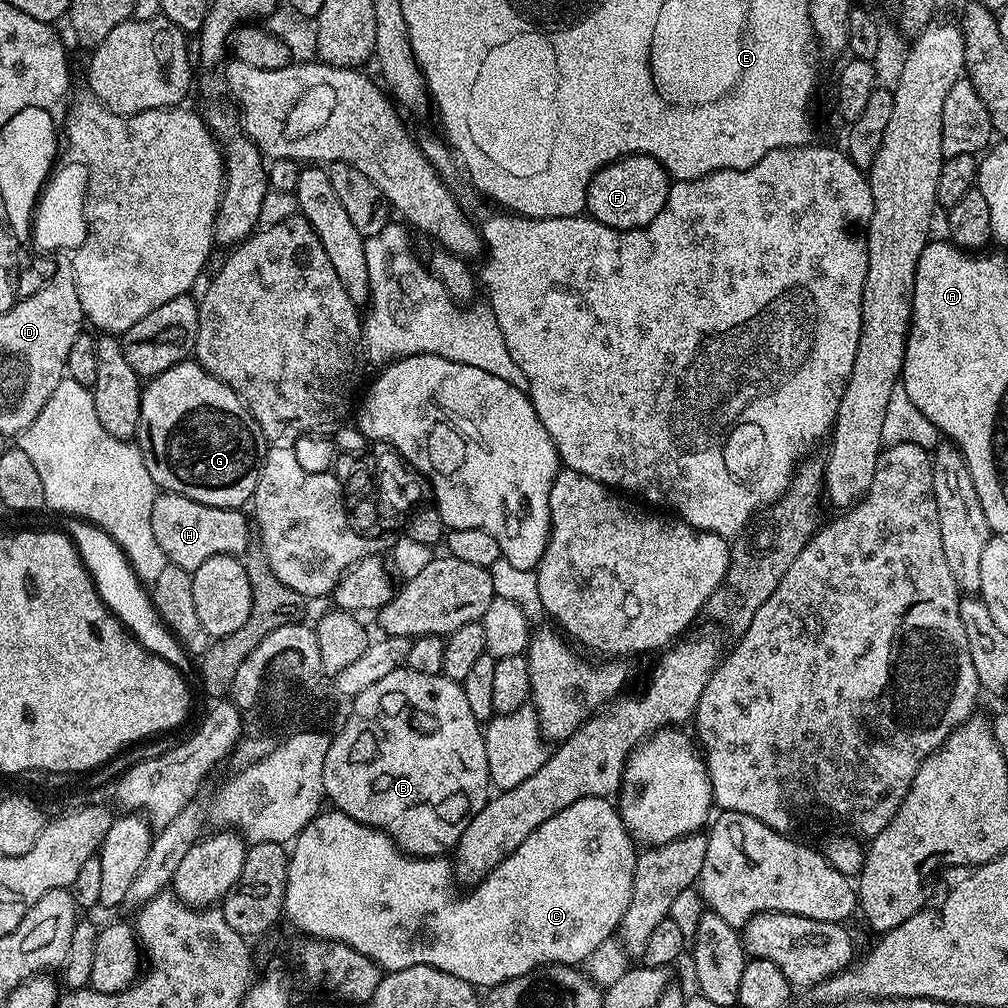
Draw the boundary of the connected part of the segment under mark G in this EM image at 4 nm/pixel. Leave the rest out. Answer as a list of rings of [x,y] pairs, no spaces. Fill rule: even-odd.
[[[192,358],[170,366],[170,370],[151,377],[143,385],[140,393],[140,421],[134,443],[157,489],[182,494],[194,502],[219,508],[243,509],[251,501],[254,486],[258,486],[258,474],[262,470],[266,451],[262,430],[238,394],[234,394],[230,386],[214,378],[214,374],[210,374]]]

